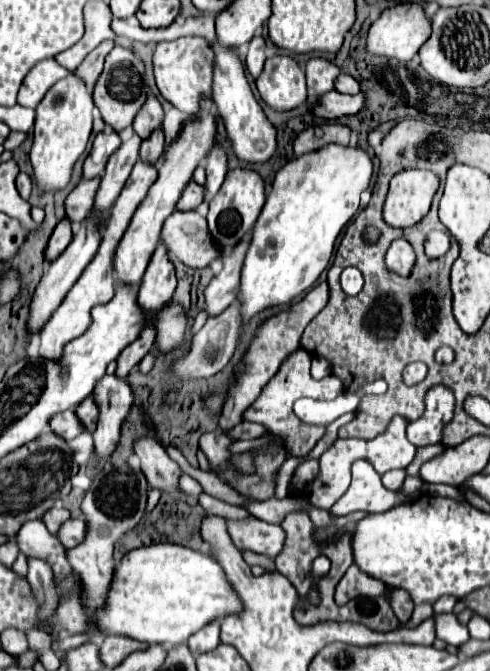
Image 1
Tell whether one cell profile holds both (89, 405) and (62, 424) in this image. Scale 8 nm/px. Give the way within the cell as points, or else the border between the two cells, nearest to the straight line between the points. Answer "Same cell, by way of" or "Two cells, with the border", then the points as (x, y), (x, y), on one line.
Two cells, with the border (74, 410), (76, 416), (78, 417), (78, 420), (81, 421), (82, 426), (85, 428), (85, 431)

